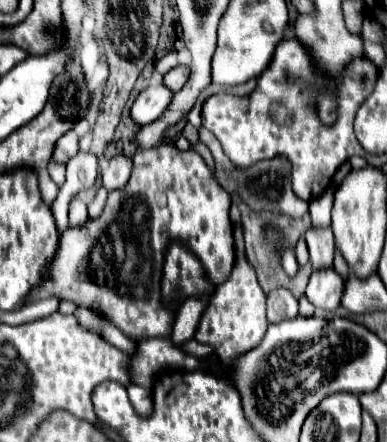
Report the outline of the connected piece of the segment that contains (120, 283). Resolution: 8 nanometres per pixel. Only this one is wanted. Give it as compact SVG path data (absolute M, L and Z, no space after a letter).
M175 144L137 150L133 156L133 172L127 186L109 192L105 212L97 220L89 220L85 228L67 228L61 234L61 248L49 266L51 278L41 284L41 288L33 288L31 300L57 296L59 300L71 300L77 306L91 306L105 314L121 332L137 342L157 336L171 336L173 316L161 308L161 264L165 244L169 244L171 238L185 242L189 250L195 252L195 256L203 262L211 282L225 282L235 264L229 206L231 198L215 182L211 168L205 166L203 158L197 152L181 152L175 148Z

